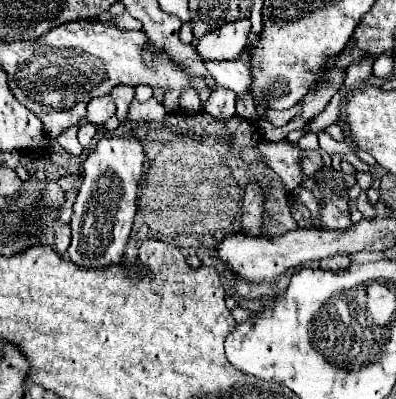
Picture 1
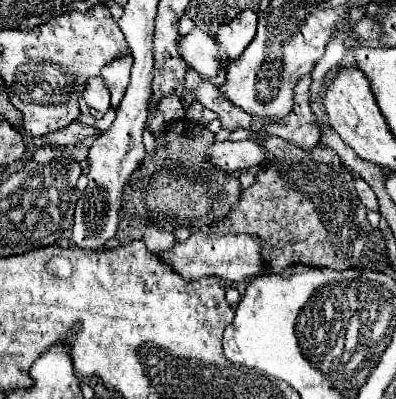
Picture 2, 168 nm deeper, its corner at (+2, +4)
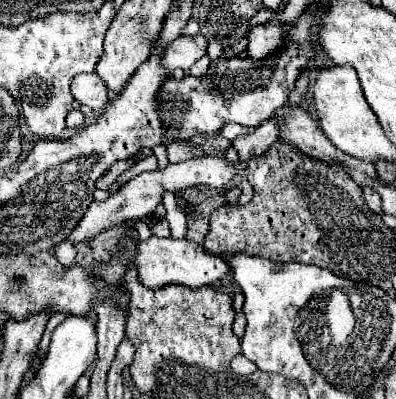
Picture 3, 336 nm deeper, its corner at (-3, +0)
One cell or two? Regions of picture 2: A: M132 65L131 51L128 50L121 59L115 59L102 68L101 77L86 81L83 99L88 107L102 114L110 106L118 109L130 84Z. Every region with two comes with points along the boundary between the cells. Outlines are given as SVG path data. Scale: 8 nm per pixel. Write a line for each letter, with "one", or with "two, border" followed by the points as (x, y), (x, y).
A: two, border (101, 77), (109, 90), (111, 105)

